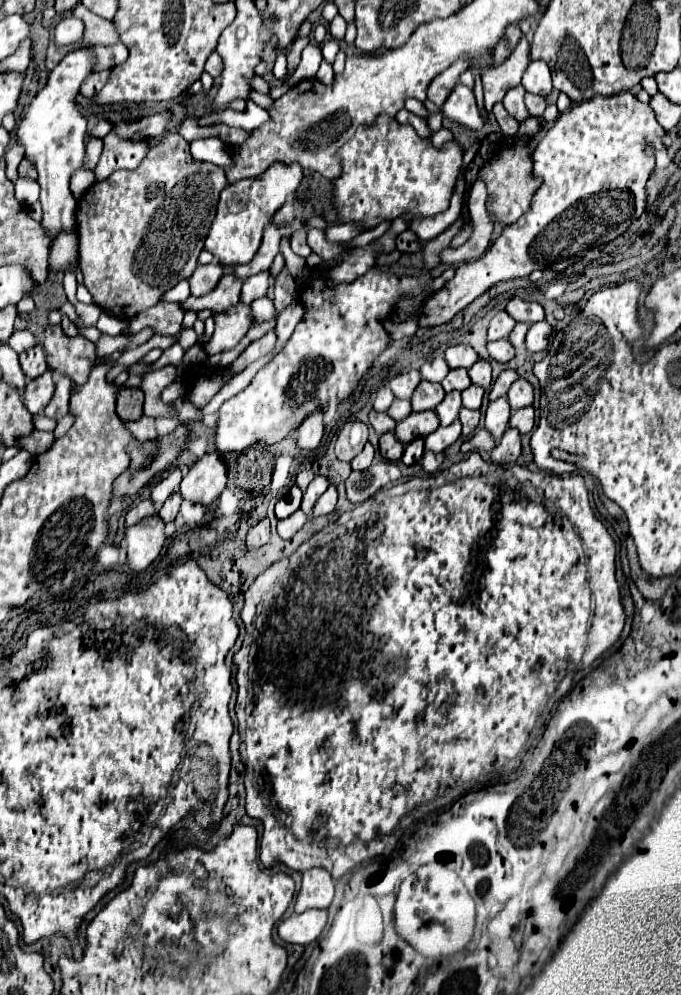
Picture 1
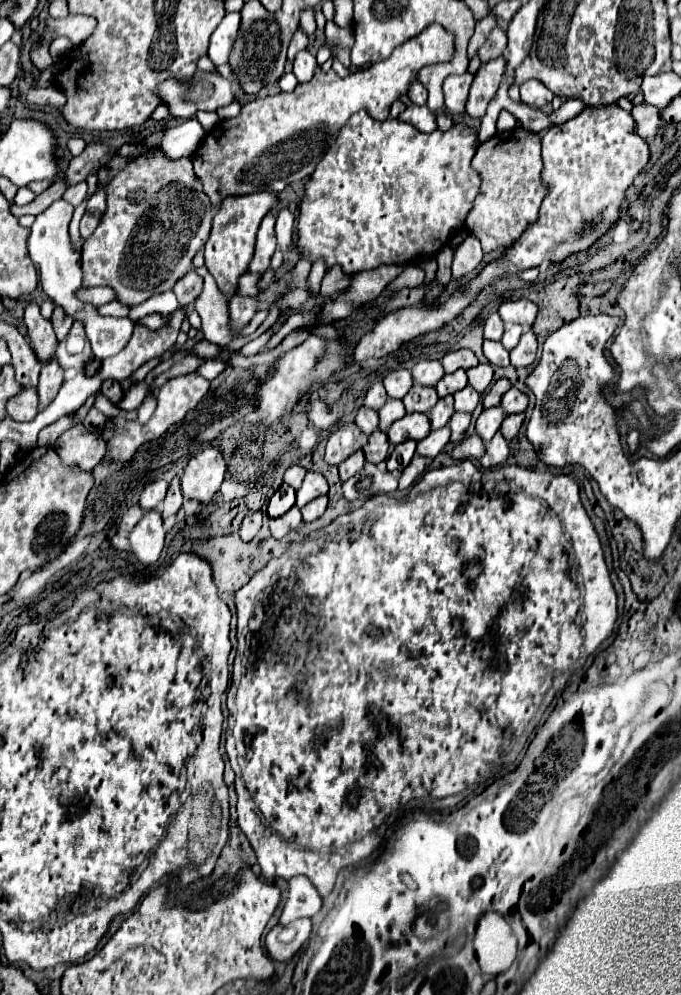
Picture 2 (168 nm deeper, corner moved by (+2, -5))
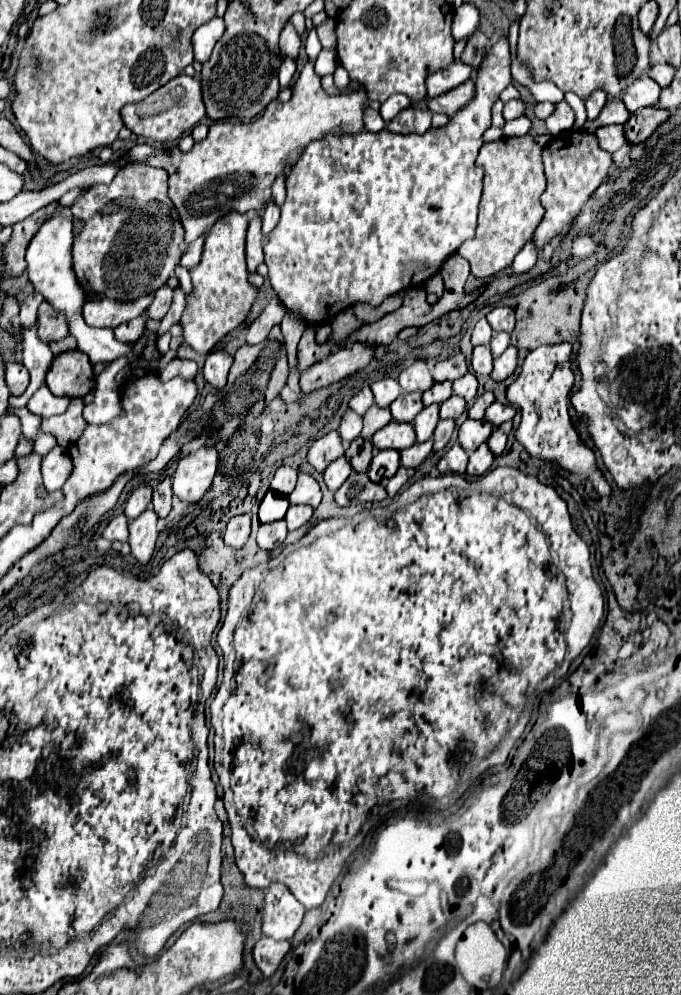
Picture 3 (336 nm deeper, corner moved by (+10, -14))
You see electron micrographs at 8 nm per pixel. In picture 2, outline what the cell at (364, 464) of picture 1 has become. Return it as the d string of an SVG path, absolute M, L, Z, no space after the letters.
M363 451L353 453L353 457L349 457L345 463L339 465L339 477L341 477L341 481L351 479L363 465L365 465L365 455L363 455Z

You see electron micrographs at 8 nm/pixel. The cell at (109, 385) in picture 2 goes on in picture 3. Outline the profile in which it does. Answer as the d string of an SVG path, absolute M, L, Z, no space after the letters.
M67 350L53 356L53 362L45 376L45 384L55 396L85 396L95 384L93 366L81 350Z

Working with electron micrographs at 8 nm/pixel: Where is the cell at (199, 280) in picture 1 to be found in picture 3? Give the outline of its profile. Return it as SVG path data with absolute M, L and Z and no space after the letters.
M167 286L159 288L157 294L155 294L155 300L147 308L147 316L153 318L153 320L161 320L165 316L165 312L169 310L169 306L171 306L171 296L173 296L171 288L167 288Z

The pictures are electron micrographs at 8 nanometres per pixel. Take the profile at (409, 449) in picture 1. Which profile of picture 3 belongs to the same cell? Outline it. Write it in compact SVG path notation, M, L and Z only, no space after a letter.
M393 450L377 452L377 454L373 456L373 462L371 462L367 474L369 474L371 478L375 478L375 474L377 474L381 468L385 468L385 478L391 478L391 476L397 472L397 468L399 468L399 452L393 452Z

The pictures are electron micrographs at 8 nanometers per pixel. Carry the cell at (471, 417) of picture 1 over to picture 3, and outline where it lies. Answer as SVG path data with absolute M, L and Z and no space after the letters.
M439 420L437 428L435 428L435 432L433 432L433 442L435 442L435 444L433 444L433 450L435 450L435 452L437 452L437 450L443 450L443 448L447 446L453 430L455 430L455 420Z

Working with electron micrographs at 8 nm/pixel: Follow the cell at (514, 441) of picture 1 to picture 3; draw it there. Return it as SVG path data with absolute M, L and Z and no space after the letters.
M481 444L471 456L469 456L469 464L467 464L467 474L469 476L483 476L491 464L493 464L495 456L489 452L487 444Z

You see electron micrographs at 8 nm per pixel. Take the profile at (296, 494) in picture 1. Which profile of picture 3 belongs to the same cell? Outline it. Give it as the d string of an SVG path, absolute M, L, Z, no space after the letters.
M269 490L265 494L265 498L261 500L261 506L259 506L259 520L261 520L261 524L281 520L285 516L287 508L289 508L289 498L285 494Z

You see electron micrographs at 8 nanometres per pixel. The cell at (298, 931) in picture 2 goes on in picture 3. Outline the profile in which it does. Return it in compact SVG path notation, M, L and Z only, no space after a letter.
M261 936L255 946L253 946L253 960L257 964L257 968L263 972L265 978L269 978L277 966L281 964L283 956L289 952L289 942L287 940L273 940L267 936Z

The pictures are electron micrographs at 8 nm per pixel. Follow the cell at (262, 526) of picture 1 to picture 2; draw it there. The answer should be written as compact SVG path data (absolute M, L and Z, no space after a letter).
M251 513L251 515L247 515L243 519L243 525L241 525L239 535L241 535L243 541L249 543L259 533L259 529L261 529L261 513Z

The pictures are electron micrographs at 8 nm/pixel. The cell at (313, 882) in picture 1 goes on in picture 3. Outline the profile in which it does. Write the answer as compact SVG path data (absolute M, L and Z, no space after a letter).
M273 882L265 890L263 900L263 934L275 940L291 940L303 920L305 908L297 898L279 882Z

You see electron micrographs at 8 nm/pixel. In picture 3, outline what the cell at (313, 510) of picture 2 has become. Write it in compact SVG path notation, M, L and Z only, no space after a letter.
M291 506L285 514L287 530L297 530L305 522L309 522L311 516L313 516L313 508L309 508L309 506Z

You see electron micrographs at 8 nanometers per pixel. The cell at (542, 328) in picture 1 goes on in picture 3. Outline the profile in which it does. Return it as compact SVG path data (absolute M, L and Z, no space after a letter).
M509 346L499 358L493 360L493 372L489 374L493 380L507 380L517 368L517 348Z

